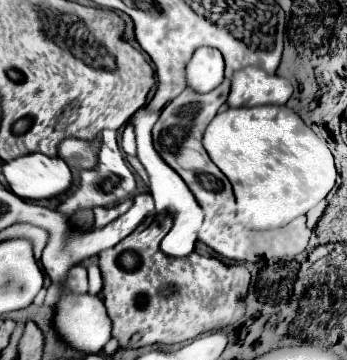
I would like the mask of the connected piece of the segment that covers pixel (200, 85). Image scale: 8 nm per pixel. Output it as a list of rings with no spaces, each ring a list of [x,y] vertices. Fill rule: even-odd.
[[[200,47],[192,55],[186,71],[188,71],[188,85],[194,91],[208,93],[216,89],[224,79],[222,53],[212,47]]]

